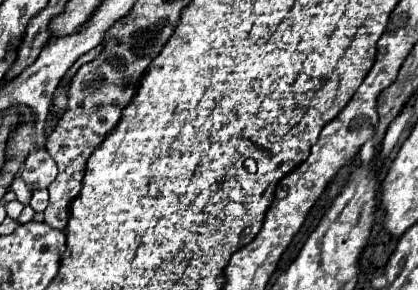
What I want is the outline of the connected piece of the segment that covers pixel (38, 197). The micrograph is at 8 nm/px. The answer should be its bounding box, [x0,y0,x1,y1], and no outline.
[30,190,48,212]

